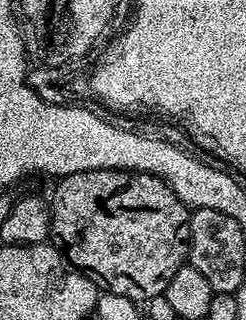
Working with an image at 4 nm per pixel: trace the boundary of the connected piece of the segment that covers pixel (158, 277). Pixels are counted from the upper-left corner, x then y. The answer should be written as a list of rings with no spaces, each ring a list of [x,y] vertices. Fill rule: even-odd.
[[[137,170],[74,172],[59,179],[55,186],[56,191],[50,194],[51,237],[65,260],[95,279],[109,294],[126,296],[137,304],[161,297],[170,280],[174,280],[174,272],[188,261],[190,210],[176,193],[158,176]]]

